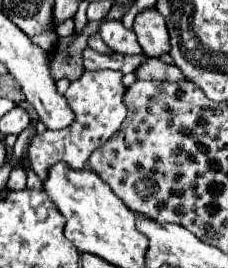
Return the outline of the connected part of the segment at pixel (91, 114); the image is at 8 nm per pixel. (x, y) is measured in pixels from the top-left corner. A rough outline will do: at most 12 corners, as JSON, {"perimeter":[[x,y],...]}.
{"perimeter":[[119,70],[83,72],[65,92],[67,130],[35,134],[27,156],[85,168],[127,116]]}

